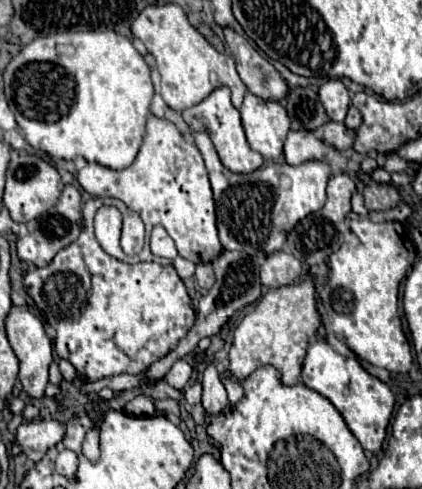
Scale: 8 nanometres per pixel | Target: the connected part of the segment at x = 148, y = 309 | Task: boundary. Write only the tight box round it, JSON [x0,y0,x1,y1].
[24,197,196,383]

